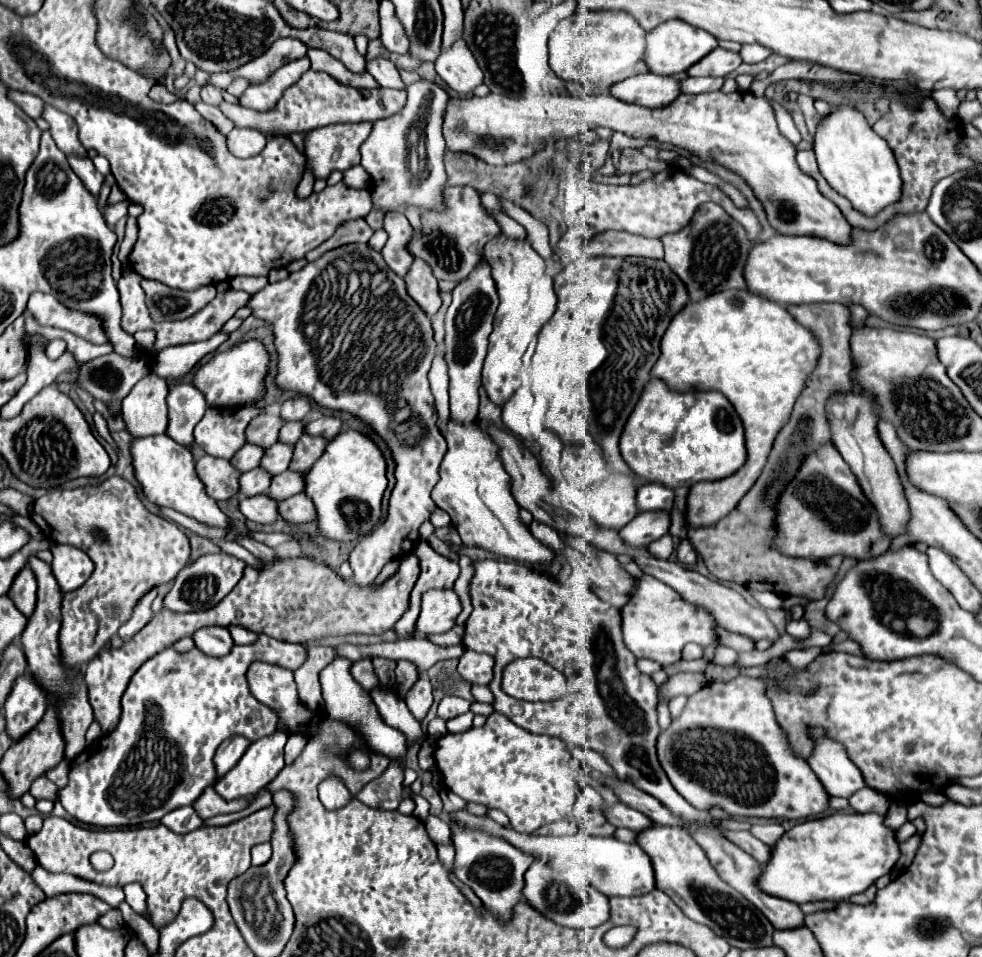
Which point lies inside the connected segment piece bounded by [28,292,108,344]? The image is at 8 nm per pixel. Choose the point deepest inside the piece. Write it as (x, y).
(47, 310)

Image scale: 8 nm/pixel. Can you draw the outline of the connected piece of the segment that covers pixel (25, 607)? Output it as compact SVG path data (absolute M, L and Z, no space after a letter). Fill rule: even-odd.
M24 568L24 572L16 576L8 596L12 598L14 606L24 612L24 616L32 616L36 608L36 576L30 568Z

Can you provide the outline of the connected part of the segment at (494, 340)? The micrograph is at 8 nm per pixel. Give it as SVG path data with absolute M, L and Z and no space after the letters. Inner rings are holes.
M500 234L484 250L488 260L496 260L496 264L492 264L492 278L496 282L500 306L494 318L494 330L490 334L488 356L484 360L482 386L488 398L502 408L520 386L522 356L532 338L554 314L556 294L552 288L552 278L546 274L544 260L536 254L528 240L508 240Z

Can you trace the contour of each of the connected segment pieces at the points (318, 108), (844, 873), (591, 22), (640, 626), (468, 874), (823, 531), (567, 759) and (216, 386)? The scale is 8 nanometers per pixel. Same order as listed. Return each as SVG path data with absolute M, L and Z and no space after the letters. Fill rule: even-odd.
M308 70L294 86L290 86L278 104L268 112L248 110L238 104L220 102L218 108L222 114L234 122L236 128L254 128L264 136L290 136L294 132L310 132L320 126L338 124L338 122L376 122L382 118L394 116L406 106L406 90L390 90L390 88L370 88L360 90L346 84L340 84L326 72Z
M836 812L820 820L808 820L788 830L774 846L772 858L758 880L764 892L804 904L816 900L840 902L864 892L880 876L892 872L900 858L896 830L884 824L880 814Z
M616 10L576 12L556 26L556 30L548 38L548 48L550 48L550 68L556 72L558 78L566 82L580 82L592 88L596 94L608 94L610 86L636 74L636 64L644 56L644 30L626 12Z
M638 576L634 582L632 600L622 608L622 634L626 648L636 658L650 658L662 666L674 664L682 658L682 648L690 642L708 648L712 642L718 642L718 622L704 606L686 602L676 590L658 582L652 576Z
M452 824L452 836L454 836L454 874L460 882L470 886L474 894L482 900L484 906L488 906L498 918L508 918L510 908L520 900L522 888L524 888L524 872L532 864L532 856L520 852L516 846L508 844L504 838L498 838L494 834L488 834L484 830L474 828L460 828L458 824Z
M824 444L820 452L808 456L796 480L778 502L778 538L776 546L788 554L810 560L824 560L834 554L872 558L890 548L892 538L882 532L876 508L862 492L850 466L834 444Z
M494 712L482 728L470 728L462 734L446 734L436 742L434 760L444 776L444 784L466 802L476 802L486 808L502 810L516 832L530 834L536 828L564 820L580 792L580 762L572 758L566 744L554 736L540 736L516 728L504 714Z
M244 340L240 344L234 344L226 352L218 352L208 364L200 366L192 378L192 386L204 394L210 408L232 408L262 402L268 366L270 354L266 352L264 344L260 340Z

